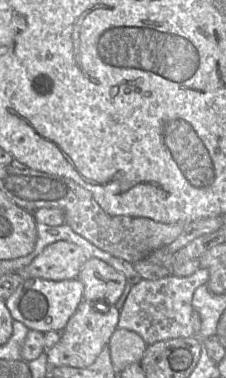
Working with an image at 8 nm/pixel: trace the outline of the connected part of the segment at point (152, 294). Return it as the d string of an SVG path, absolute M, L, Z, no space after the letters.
M202 267L187 277L169 274L158 280L141 279L132 286L120 310L117 327L134 331L147 345L173 338L194 337L192 298L196 288L207 284L208 279L209 272Z

